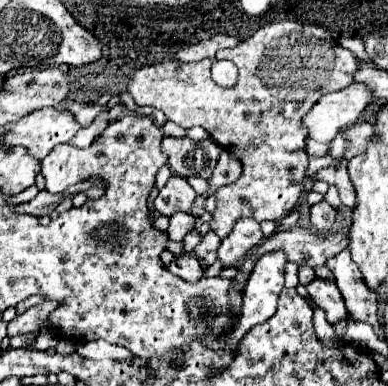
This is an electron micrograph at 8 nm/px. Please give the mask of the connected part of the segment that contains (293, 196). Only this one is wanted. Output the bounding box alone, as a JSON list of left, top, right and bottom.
[128,21,360,239]

